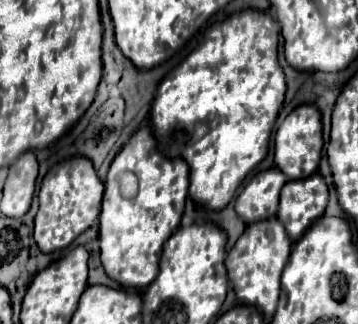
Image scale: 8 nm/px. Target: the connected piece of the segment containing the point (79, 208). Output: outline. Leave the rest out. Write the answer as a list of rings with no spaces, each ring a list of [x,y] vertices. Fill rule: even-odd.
[[[75,156],[55,164],[41,182],[39,212],[35,218],[35,242],[41,252],[67,248],[81,232],[85,232],[101,212],[103,182],[97,178],[89,158]]]

